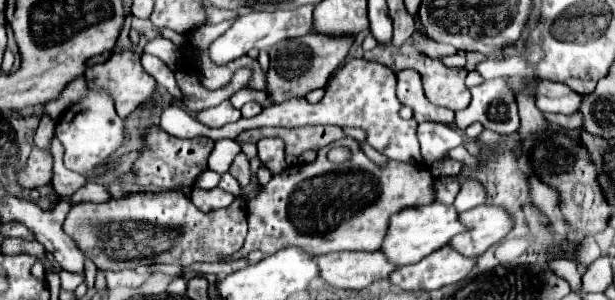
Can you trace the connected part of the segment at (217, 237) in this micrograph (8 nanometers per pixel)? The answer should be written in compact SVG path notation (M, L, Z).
M133 192L103 204L73 204L63 228L85 258L93 260L99 270L125 270L135 268L135 262L179 262L183 266L193 262L219 262L223 256L231 256L243 246L247 218L241 198L233 200L227 208L201 212L181 192Z

